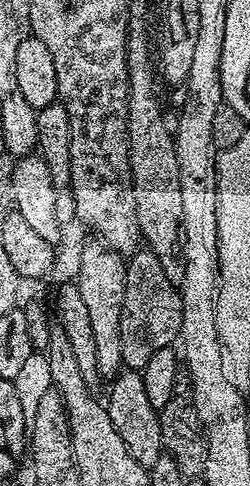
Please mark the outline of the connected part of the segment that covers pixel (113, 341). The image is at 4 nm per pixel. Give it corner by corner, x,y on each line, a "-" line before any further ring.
91,240
80,250
80,267
76,270
74,285
78,292
82,292
82,301
86,303
86,309
90,315
90,325
94,332
94,345
98,348
98,372
101,379
111,380
120,373
124,366
122,360
122,308
126,296
126,262
115,250
109,250
99,240

